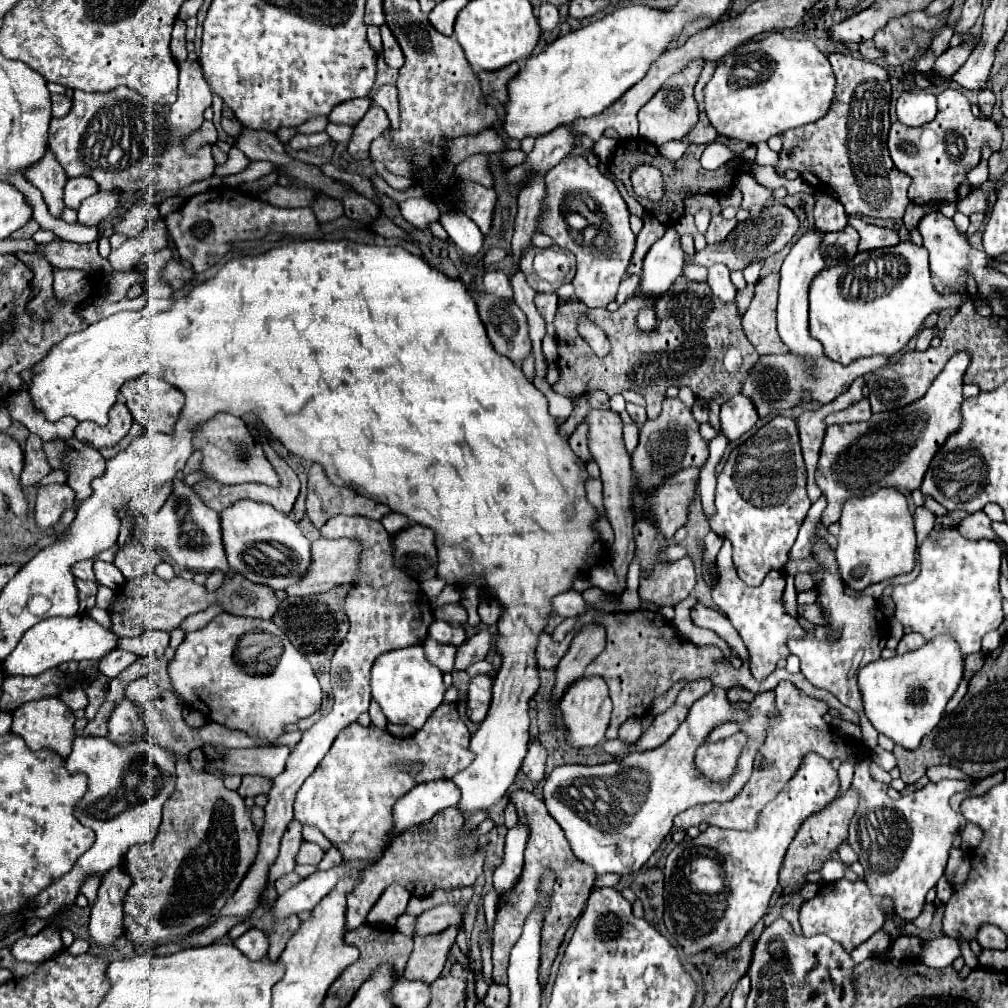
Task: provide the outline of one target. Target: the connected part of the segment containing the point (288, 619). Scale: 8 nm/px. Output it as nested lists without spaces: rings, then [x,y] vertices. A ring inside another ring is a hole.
[[[345,584],[345,586],[335,586],[325,594],[315,594],[315,596],[307,596],[307,598],[285,598],[285,600],[281,600],[281,604],[273,616],[273,622],[283,620],[283,632],[287,634],[291,644],[301,646],[299,650],[303,654],[307,654],[309,662],[317,670],[329,668],[329,660],[331,660],[335,648],[341,644],[343,636],[349,630],[349,620],[343,610],[343,600],[345,600],[349,588],[351,586]]]

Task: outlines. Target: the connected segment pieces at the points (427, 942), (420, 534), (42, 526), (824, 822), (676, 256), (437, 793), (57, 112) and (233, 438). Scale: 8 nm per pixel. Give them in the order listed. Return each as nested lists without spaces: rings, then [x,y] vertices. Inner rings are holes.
[[[451,926],[439,934],[417,936],[403,976],[407,980],[427,980],[427,984],[435,982],[443,970],[449,948],[455,942],[455,936],[457,926]]]
[[[411,524],[397,532],[393,538],[393,564],[407,572],[413,580],[429,580],[435,576],[437,550],[435,534],[431,528],[421,524]]]
[[[51,484],[51,486],[39,486],[35,508],[31,512],[35,526],[39,530],[47,530],[59,524],[61,514],[71,506],[73,502],[73,490],[67,484]]]
[[[851,788],[845,796],[835,798],[831,804],[827,804],[819,814],[813,814],[811,818],[807,818],[799,830],[799,834],[795,836],[795,840],[791,842],[781,874],[779,874],[779,884],[775,888],[777,894],[795,894],[805,886],[805,876],[807,872],[819,872],[823,868],[823,864],[831,858],[831,854],[837,850],[837,846],[847,838],[847,828],[849,828],[849,820],[857,810],[857,792]]]
[[[667,228],[667,232],[651,246],[641,274],[641,290],[651,298],[661,296],[675,282],[677,276],[683,274],[685,252],[679,242],[679,234],[675,228]]]
[[[453,780],[419,784],[395,804],[395,834],[401,834],[409,826],[425,822],[439,810],[455,804],[459,804],[459,788],[453,784]]]
[[[63,94],[51,96],[51,116],[53,118],[63,118],[71,110],[71,100]]]
[[[231,414],[213,416],[197,430],[195,446],[203,452],[203,468],[201,472],[185,476],[183,482],[187,482],[187,486],[193,486],[205,474],[219,480],[221,484],[243,484],[243,482],[261,482],[267,486],[279,484],[279,476],[265,458],[261,444],[251,440],[251,432],[245,428],[245,422],[241,418],[235,418]]]

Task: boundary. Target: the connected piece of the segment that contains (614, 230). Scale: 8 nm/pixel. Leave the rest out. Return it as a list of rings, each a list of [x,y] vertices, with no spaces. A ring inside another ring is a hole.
[[[567,156],[563,158],[555,168],[551,168],[545,176],[545,184],[547,184],[547,196],[545,196],[545,204],[543,210],[539,214],[539,232],[547,234],[553,240],[553,246],[559,248],[567,248],[569,252],[575,254],[577,258],[577,274],[573,278],[573,286],[575,286],[575,294],[577,298],[587,306],[587,308],[605,308],[609,302],[615,300],[617,288],[627,272],[627,266],[631,262],[633,256],[633,248],[635,248],[635,234],[631,232],[629,226],[629,210],[625,200],[621,198],[617,186],[599,172],[599,168],[589,166],[587,160],[583,156]],[[567,194],[587,194],[591,196],[599,210],[603,212],[607,224],[609,224],[609,236],[611,236],[611,250],[607,248],[585,248],[581,244],[577,244],[569,232],[569,224],[561,212],[561,204],[563,198]]]

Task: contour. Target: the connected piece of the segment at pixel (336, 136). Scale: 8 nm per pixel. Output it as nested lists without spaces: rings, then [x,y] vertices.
[[[327,124],[327,128],[325,128],[325,132],[329,134],[329,138],[333,140],[333,142],[343,142],[343,144],[347,144],[349,142],[349,138],[351,138],[351,134],[353,134],[353,128],[351,126],[341,126],[341,124]]]

